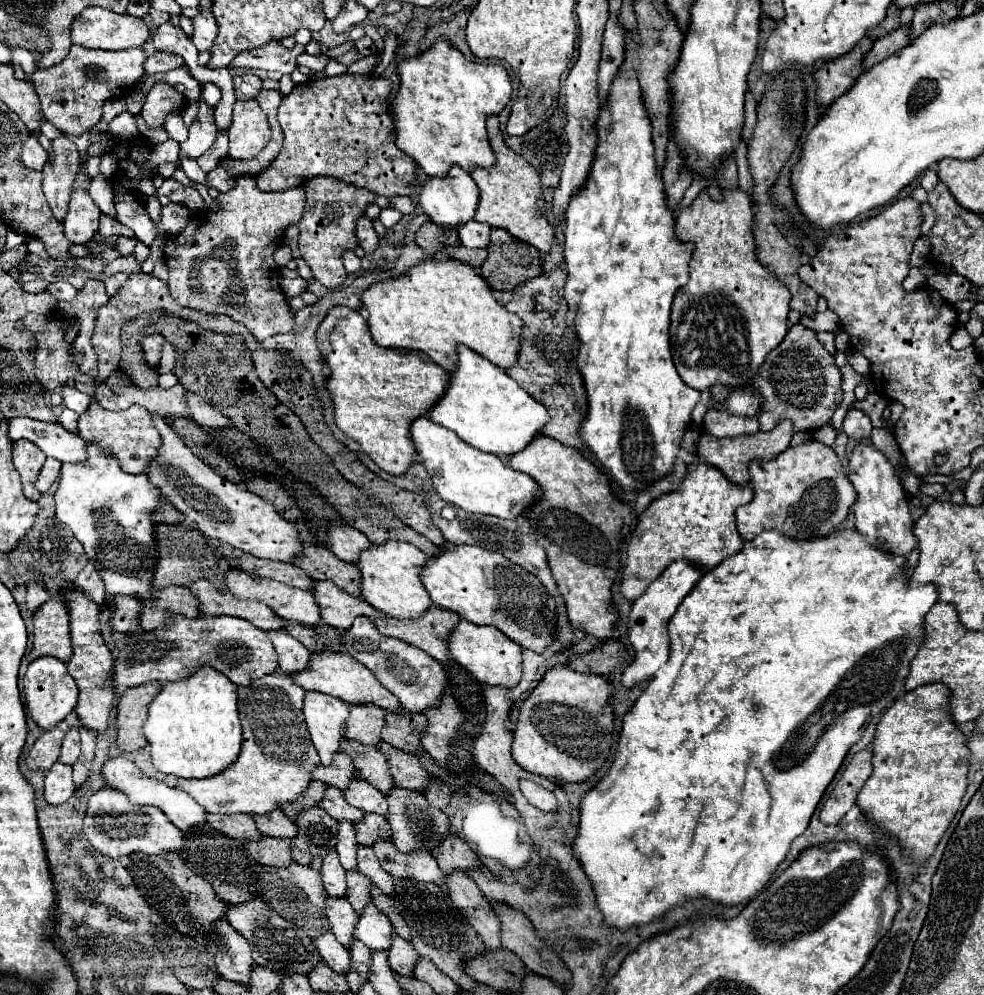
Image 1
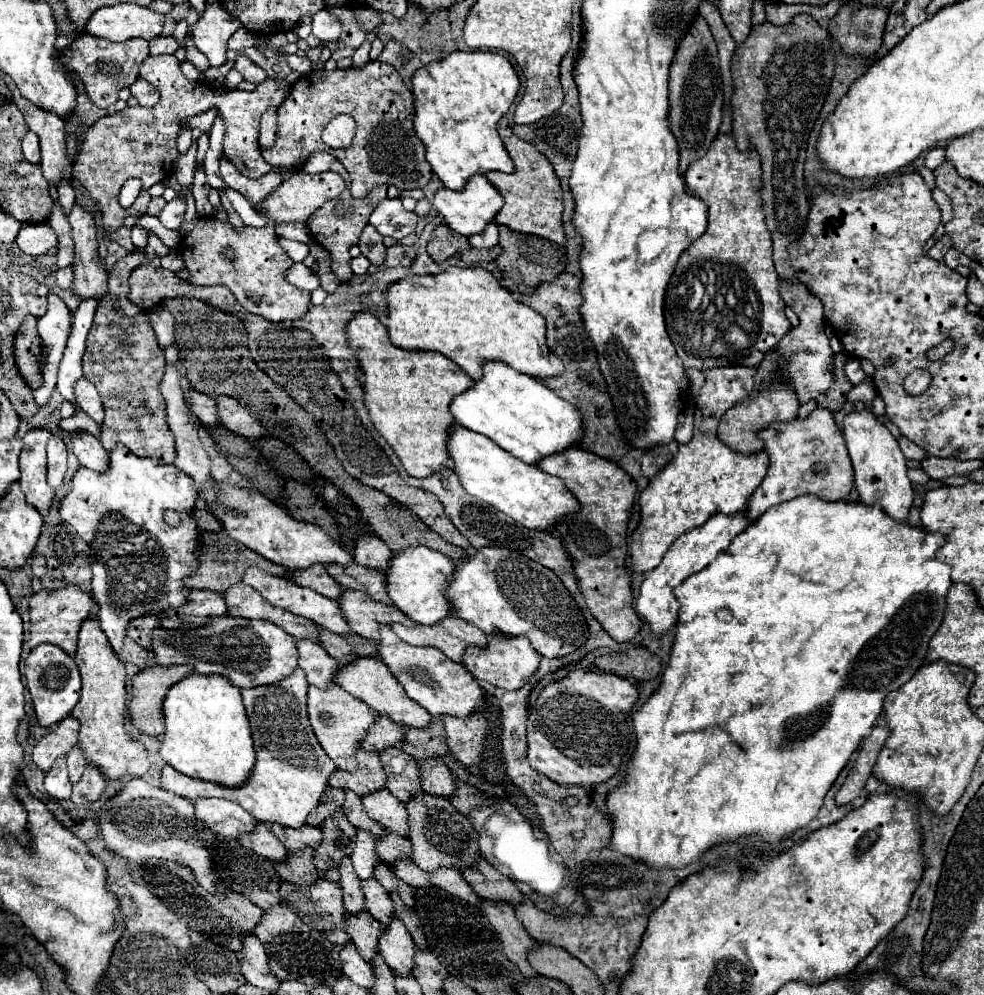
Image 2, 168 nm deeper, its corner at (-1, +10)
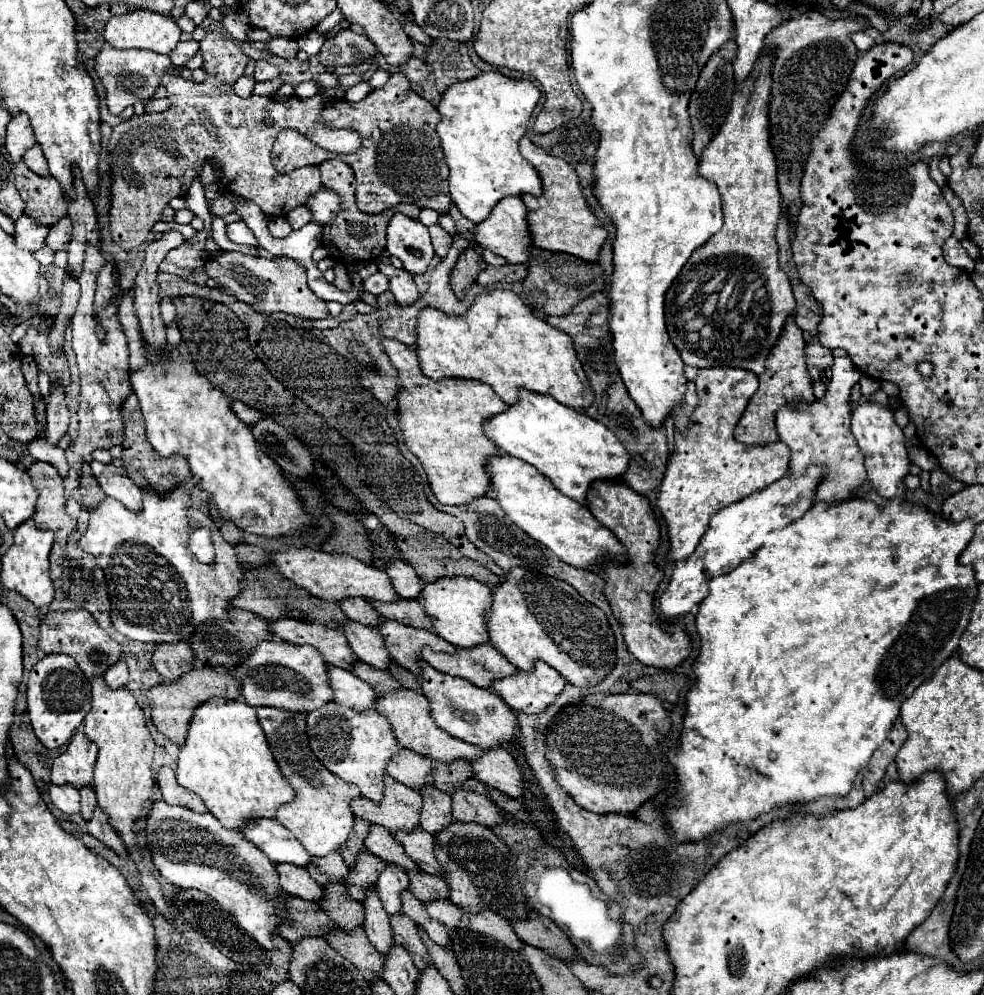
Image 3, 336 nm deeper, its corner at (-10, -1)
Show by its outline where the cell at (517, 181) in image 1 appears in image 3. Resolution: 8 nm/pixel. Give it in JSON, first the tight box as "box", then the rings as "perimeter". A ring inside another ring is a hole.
{"box":[520,137,608,261],"perimeter":[[[528,137],[520,139],[520,153],[528,163],[532,163],[536,167],[540,181],[542,181],[540,197],[532,197],[532,195],[522,197],[522,201],[528,209],[528,227],[530,227],[532,245],[536,245],[540,249],[548,249],[548,251],[570,253],[584,261],[596,261],[598,249],[604,243],[608,231],[600,225],[600,221],[588,209],[588,205],[580,193],[576,171],[564,159],[552,157],[544,149],[536,147]]]}

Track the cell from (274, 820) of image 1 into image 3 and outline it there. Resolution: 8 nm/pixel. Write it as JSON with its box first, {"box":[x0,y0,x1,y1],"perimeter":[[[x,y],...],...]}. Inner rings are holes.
{"box":[308,853,348,885],"perimeter":[[[328,853],[324,857],[312,857],[312,865],[308,865],[308,873],[320,885],[330,881],[342,881],[348,875],[348,867],[340,853]]]}

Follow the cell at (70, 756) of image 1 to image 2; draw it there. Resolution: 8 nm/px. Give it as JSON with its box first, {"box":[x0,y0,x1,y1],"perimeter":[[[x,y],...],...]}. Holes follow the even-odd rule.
{"box":[67,746,87,784],"perimeter":[[[75,746],[75,748],[67,754],[67,766],[69,766],[69,780],[71,780],[73,784],[77,784],[77,782],[81,780],[81,776],[83,776],[85,766],[87,766],[87,762],[85,762],[85,758],[83,758],[79,746]]]}

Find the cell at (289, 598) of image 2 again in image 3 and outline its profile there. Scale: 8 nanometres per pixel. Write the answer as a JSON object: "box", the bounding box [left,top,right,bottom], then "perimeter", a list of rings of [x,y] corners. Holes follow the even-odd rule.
{"box":[340,621,390,669],"perimeter":[[[346,621],[344,627],[340,627],[340,629],[346,635],[354,655],[360,661],[364,661],[372,667],[378,667],[378,669],[386,669],[390,665],[390,657],[388,657],[388,651],[384,649],[382,635],[376,633],[376,629],[354,623],[354,621]]]}

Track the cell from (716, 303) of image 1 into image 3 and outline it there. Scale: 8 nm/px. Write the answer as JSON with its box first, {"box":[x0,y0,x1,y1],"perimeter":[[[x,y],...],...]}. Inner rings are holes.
{"box":[666,55,794,375],"perimeter":[[[764,55],[756,61],[748,79],[734,89],[732,109],[726,121],[722,123],[718,135],[702,153],[698,173],[718,185],[724,209],[724,227],[714,237],[710,237],[708,243],[704,243],[692,253],[692,257],[682,267],[680,275],[674,279],[672,287],[666,293],[668,335],[676,345],[684,365],[692,365],[698,369],[738,367],[752,371],[754,375],[762,375],[766,371],[764,361],[770,349],[776,345],[778,337],[782,335],[786,319],[794,317],[794,295],[788,275],[780,269],[776,245],[776,229],[782,213],[782,201],[776,185],[776,159],[768,141],[770,69],[772,57]]]}

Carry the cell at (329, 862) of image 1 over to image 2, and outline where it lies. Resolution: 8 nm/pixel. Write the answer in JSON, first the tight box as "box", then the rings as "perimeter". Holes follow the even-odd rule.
{"box":[339,858,365,914],"perimeter":[[[343,858],[343,866],[339,866],[341,874],[341,890],[343,890],[343,902],[349,914],[361,914],[365,910],[365,900],[363,900],[363,890],[361,890],[361,880],[357,878],[351,860]]]}

